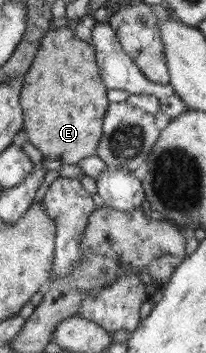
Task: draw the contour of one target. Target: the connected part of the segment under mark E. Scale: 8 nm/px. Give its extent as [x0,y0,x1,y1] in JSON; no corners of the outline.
[19,28,107,165]

